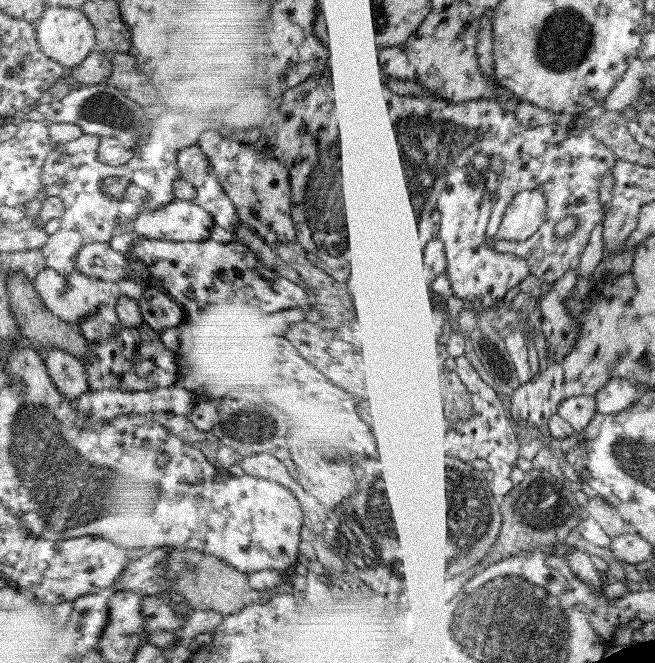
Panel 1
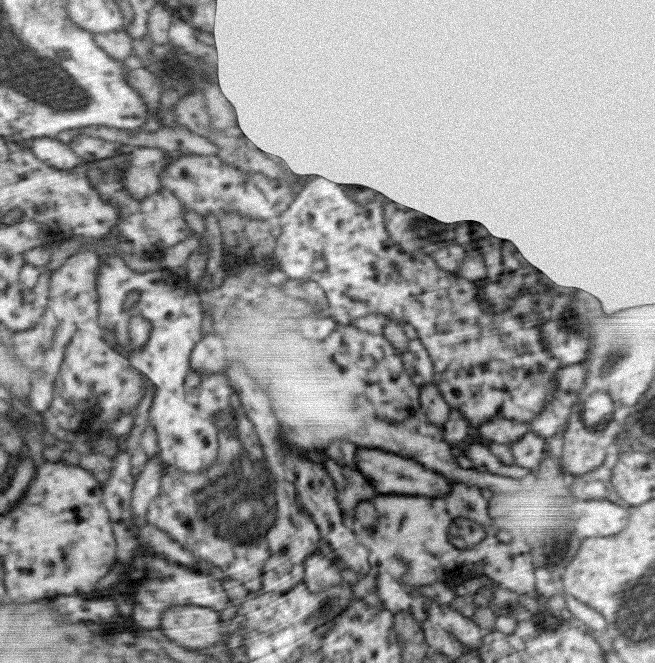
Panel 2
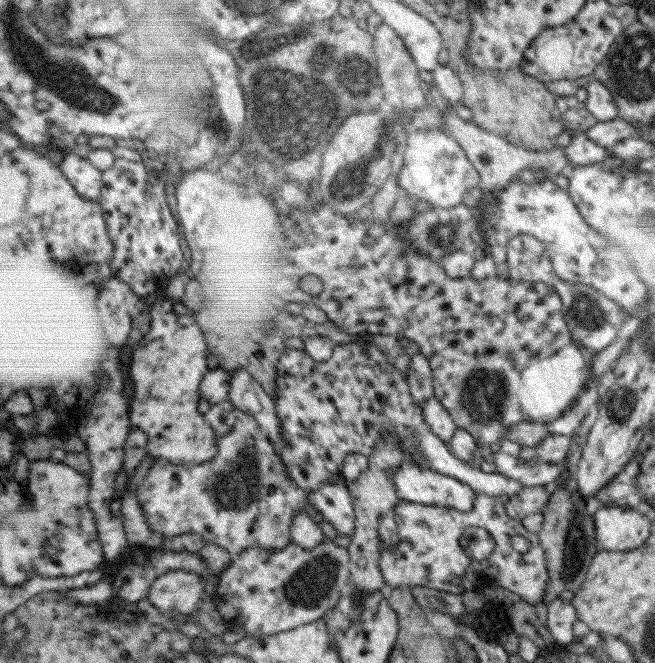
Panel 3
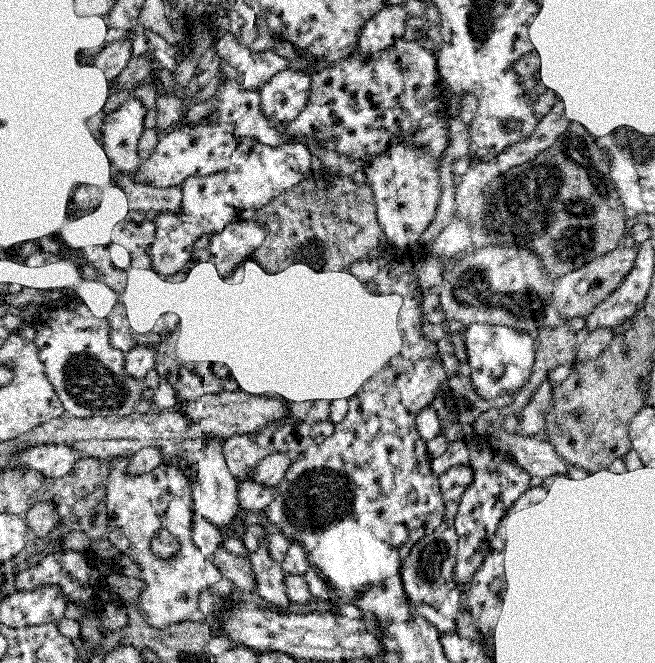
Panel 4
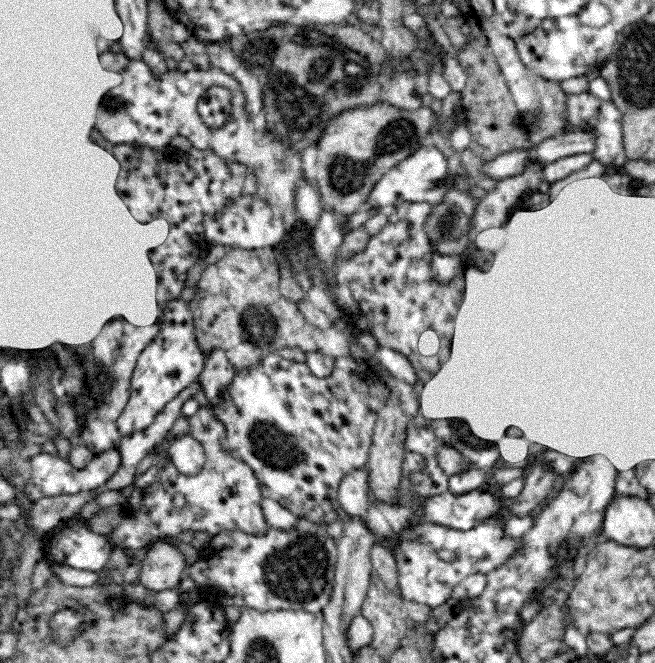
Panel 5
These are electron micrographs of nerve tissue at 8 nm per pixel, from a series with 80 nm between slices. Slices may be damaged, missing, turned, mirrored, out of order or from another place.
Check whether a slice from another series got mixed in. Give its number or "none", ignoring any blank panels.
none

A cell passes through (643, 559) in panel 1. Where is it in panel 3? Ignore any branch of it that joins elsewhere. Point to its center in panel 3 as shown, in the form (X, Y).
(68, 17)

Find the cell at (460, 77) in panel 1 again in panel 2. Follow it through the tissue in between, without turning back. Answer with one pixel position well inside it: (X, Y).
(155, 582)

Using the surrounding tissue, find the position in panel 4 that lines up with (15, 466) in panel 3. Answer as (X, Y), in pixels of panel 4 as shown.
(128, 83)

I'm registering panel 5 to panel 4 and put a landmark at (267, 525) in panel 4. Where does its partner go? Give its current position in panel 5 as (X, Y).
(492, 462)

